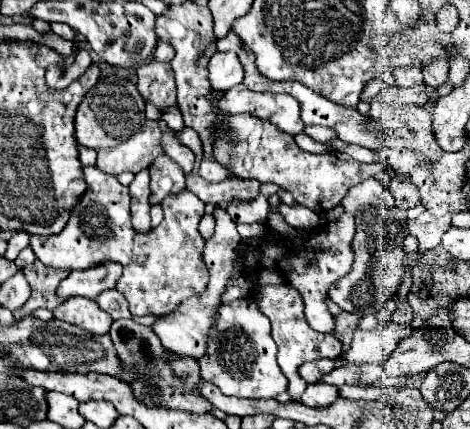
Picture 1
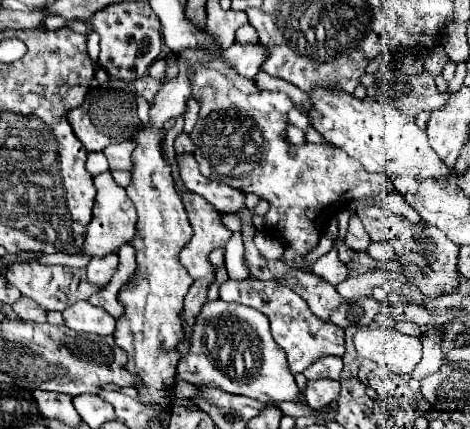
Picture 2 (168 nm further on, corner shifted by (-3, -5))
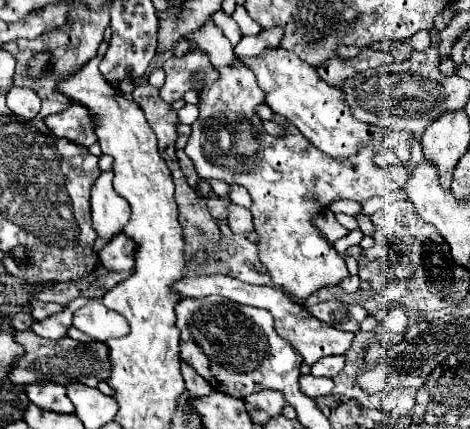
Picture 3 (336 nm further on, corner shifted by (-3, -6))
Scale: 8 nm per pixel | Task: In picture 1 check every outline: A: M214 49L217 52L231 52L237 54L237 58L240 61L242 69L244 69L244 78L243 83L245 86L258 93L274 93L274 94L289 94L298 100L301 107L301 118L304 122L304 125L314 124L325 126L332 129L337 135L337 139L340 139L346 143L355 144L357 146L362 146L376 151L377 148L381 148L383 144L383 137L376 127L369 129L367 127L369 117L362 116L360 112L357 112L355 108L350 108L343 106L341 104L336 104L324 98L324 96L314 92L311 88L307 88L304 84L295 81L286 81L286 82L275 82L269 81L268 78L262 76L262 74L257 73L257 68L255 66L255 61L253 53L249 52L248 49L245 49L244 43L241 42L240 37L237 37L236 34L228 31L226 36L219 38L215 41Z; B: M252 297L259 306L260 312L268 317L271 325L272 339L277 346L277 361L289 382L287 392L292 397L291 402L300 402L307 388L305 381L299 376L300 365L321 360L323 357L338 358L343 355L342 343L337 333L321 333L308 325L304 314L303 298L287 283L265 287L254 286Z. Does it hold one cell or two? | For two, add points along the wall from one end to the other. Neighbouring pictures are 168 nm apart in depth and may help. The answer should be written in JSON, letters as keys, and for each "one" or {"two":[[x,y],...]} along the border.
{"A":"one","B":"one"}

